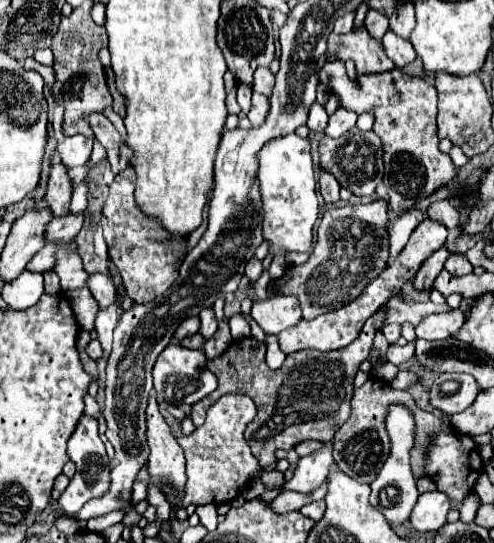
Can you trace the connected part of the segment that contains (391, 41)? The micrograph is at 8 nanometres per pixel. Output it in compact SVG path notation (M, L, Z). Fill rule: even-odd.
M386 32L386 36L382 38L384 44L384 52L386 56L396 64L396 68L406 68L408 64L412 64L416 60L416 50L412 48L412 44L408 40L402 40L400 36L396 36L394 32Z

